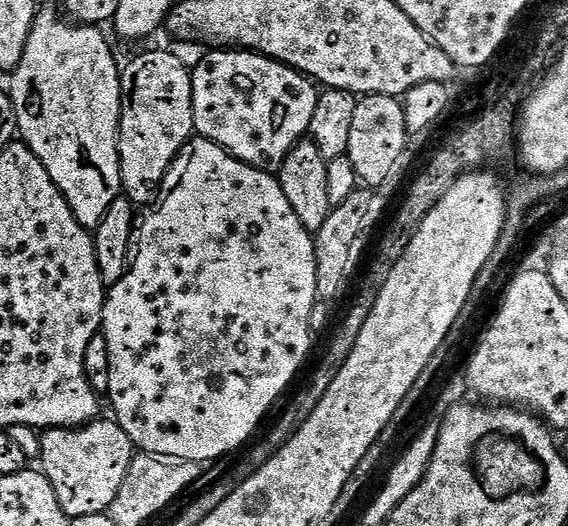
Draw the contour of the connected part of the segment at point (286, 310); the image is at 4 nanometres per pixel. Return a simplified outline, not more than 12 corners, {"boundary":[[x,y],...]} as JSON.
{"boundary":[[193,138],[107,288],[146,455],[238,450],[312,347],[316,245]]}

